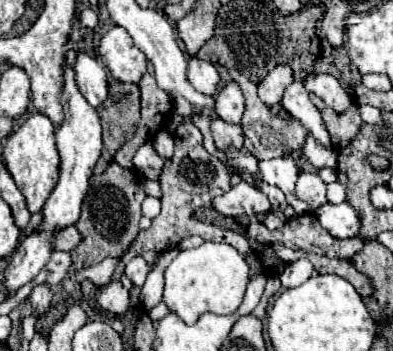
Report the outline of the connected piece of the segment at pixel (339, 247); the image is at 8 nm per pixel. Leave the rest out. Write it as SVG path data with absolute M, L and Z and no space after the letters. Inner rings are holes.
M309 212L309 214L303 214L303 216L295 216L291 220L285 222L283 228L279 230L269 231L266 226L259 221L251 222L249 228L247 228L247 234L257 238L257 241L262 244L276 244L281 243L293 250L303 250L303 252L313 252L313 254L325 254L329 258L341 258L341 260L351 260L355 254L359 254L365 246L365 242L361 238L351 238L351 240L339 240L339 238L333 238L321 224L319 224L319 218Z

